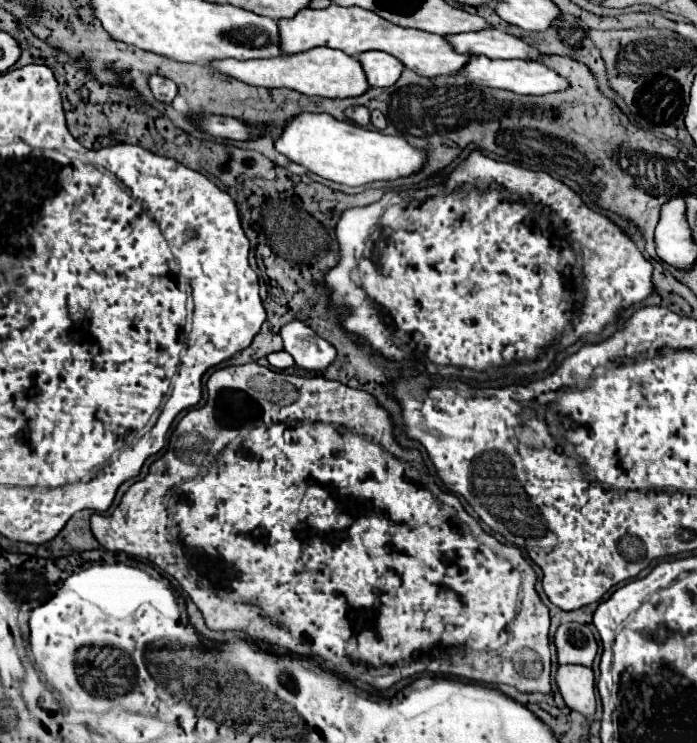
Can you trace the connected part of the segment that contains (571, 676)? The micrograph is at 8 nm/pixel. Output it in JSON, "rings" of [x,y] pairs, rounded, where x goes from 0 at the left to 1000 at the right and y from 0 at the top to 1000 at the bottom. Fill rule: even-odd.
{"rings":[[[803,895],[798,906],[798,922],[812,949],[838,965],[849,965],[855,957],[852,906],[838,895]]]}

